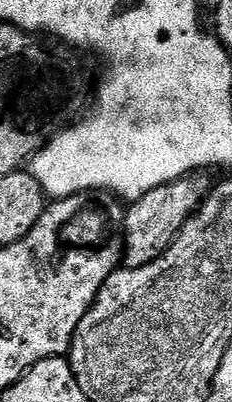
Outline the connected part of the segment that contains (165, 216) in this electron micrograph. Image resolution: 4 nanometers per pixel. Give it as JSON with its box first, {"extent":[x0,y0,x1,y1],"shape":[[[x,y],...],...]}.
{"extent":[123,176,209,268],"shape":[[[199,176],[179,178],[176,182],[145,192],[136,202],[126,207],[123,215],[123,262],[130,268],[141,268],[157,260],[171,247],[181,228],[199,208],[199,203],[209,193],[209,182]]]}

